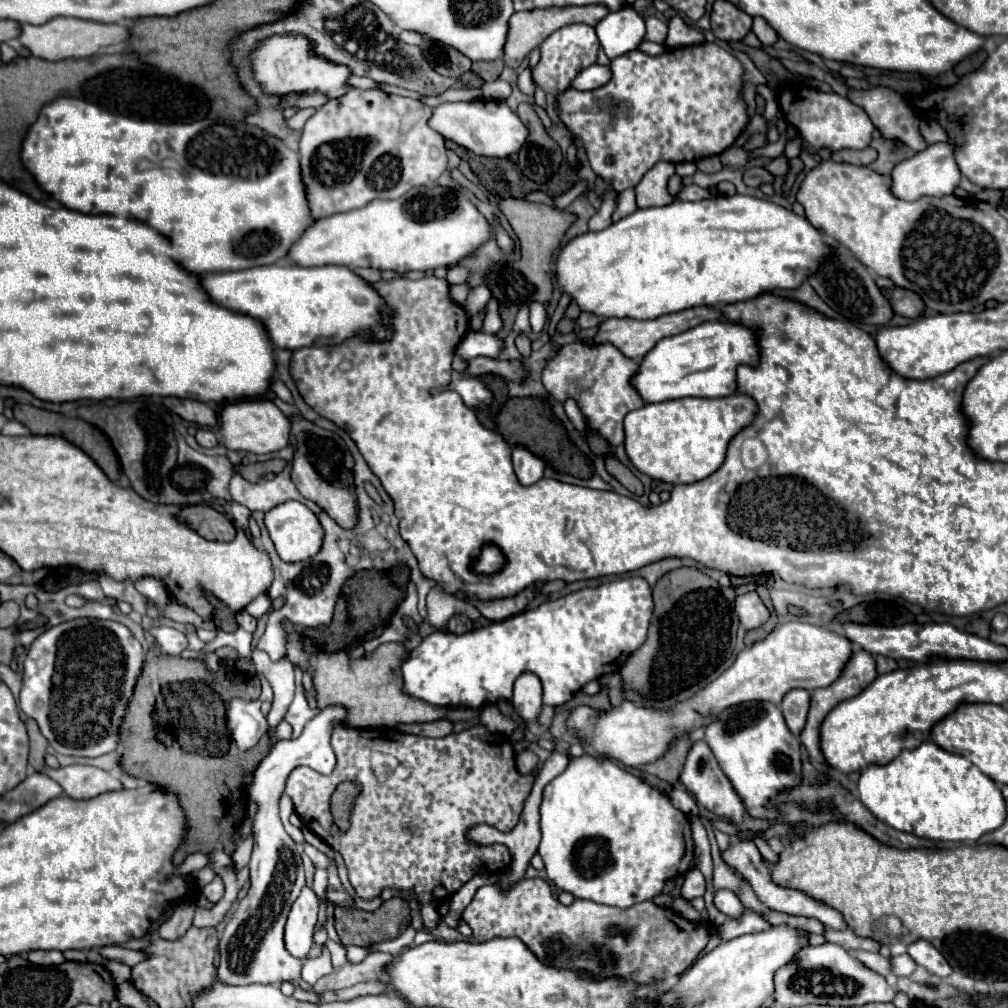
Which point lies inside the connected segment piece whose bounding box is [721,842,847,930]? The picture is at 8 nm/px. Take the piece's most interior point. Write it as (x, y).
(744, 856)

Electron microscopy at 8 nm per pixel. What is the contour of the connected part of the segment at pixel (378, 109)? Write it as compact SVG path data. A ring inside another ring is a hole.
M359 88L317 108L299 142L313 218L357 210L375 198L399 198L413 186L437 182L447 170L447 148L445 138L427 124L431 116L433 108L421 100Z

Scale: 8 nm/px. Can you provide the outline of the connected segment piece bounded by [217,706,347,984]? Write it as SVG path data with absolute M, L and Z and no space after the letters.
M329 706L321 710L311 722L307 722L303 734L295 740L277 740L271 752L259 762L253 784L249 790L249 800L255 802L257 812L253 816L253 854L249 862L251 888L247 896L239 902L225 932L219 940L221 964L217 976L227 984L281 984L281 982L301 982L301 968L305 960L289 956L283 944L283 926L291 904L297 900L301 888L305 886L305 872L301 862L301 850L285 832L279 816L279 798L285 790L287 776L297 766L309 766L321 774L329 774L335 768L335 754L329 744L333 726L347 722L347 708Z

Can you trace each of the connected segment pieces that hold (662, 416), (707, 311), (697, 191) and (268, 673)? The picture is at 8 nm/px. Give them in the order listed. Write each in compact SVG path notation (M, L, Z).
M733 394L727 398L677 398L657 404L645 404L625 416L625 450L639 472L669 484L689 484L711 476L725 460L727 446L735 434L753 424L757 404L747 394Z
M699 306L699 308L689 308L689 310L683 310L683 312L675 312L675 314L665 314L661 318L655 318L655 320L635 320L635 318L607 318L601 322L599 326L599 332L597 336L593 338L597 344L605 344L605 342L611 342L615 344L625 356L641 362L645 358L645 354L661 340L661 338L667 338L667 336L675 336L675 334L681 334L689 328L695 328L703 322L709 322L709 320L719 320L723 318L723 312L717 310L717 308L707 308L707 306Z
M689 184L689 186L681 188L677 198L681 198L681 200L697 200L697 198L711 198L711 194L705 188L701 188L701 186Z
M253 650L251 654L253 662L255 662L255 668L257 668L257 674L265 676L275 692L275 698L273 698L273 708L271 712L267 714L267 722L269 722L269 728L271 732L275 732L277 724L285 718L287 714L287 708L293 700L293 694L295 694L295 682L293 682L293 664L283 658L281 662L271 662L271 658L263 652L263 650Z

